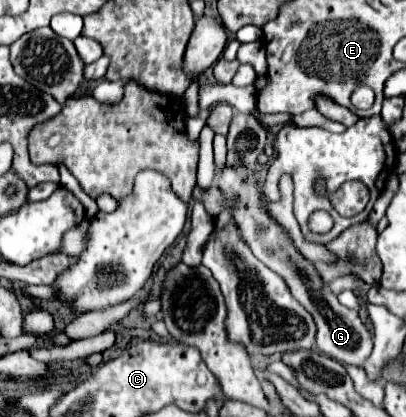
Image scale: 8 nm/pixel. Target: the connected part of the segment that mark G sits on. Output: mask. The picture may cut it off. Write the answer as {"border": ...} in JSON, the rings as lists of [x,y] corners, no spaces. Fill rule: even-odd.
{"border":[[[225,166],[225,170],[219,172],[219,176],[217,176],[217,186],[225,192],[225,196],[237,200],[235,220],[241,226],[241,234],[243,234],[247,246],[265,266],[269,266],[273,272],[277,272],[287,282],[293,296],[313,314],[315,324],[317,324],[315,348],[321,354],[325,354],[337,362],[345,362],[351,366],[363,366],[365,360],[371,356],[371,348],[373,348],[373,338],[371,338],[369,330],[361,322],[357,310],[351,310],[351,308],[345,308],[339,304],[337,296],[329,290],[329,286],[321,282],[313,264],[297,252],[289,234],[273,218],[269,218],[263,204],[259,202],[259,190],[255,186],[257,180],[259,180],[257,174],[251,168],[243,168],[243,166],[237,166],[237,168]]]}

